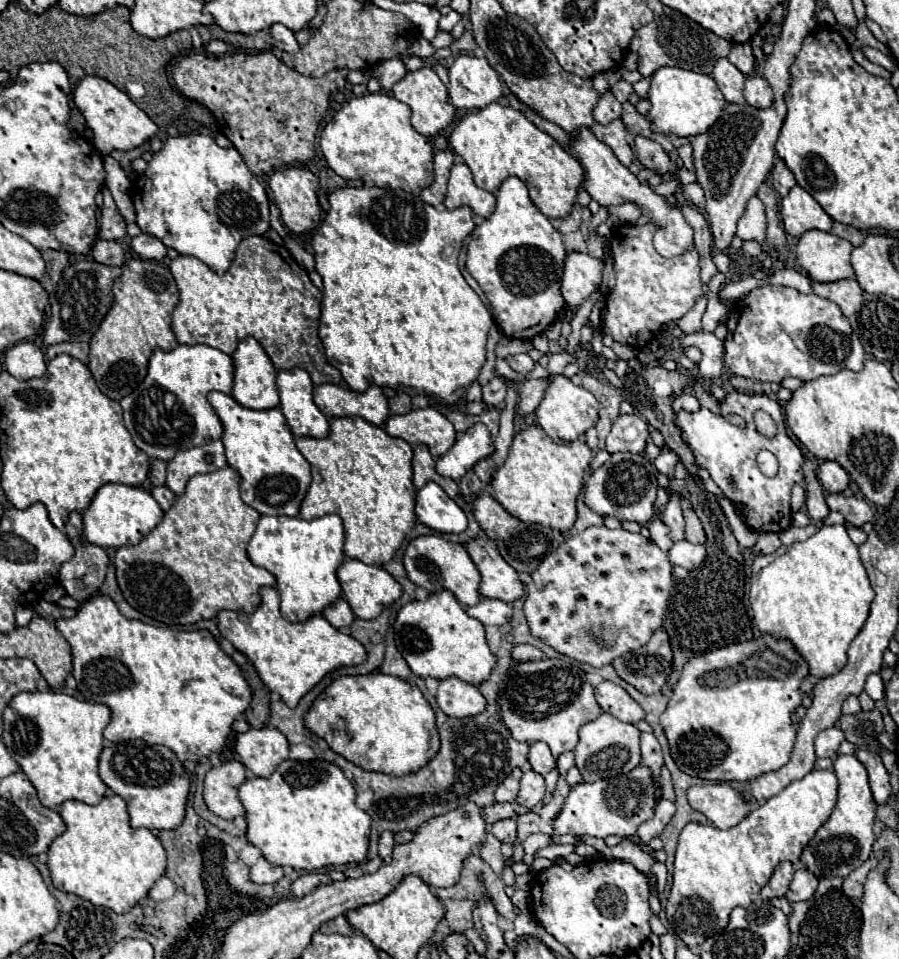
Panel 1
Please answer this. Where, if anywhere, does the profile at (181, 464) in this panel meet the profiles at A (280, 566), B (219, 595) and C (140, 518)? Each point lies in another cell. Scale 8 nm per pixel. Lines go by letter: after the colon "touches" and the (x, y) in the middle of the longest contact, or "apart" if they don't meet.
A: apart
B: touches (198, 474)
C: apart

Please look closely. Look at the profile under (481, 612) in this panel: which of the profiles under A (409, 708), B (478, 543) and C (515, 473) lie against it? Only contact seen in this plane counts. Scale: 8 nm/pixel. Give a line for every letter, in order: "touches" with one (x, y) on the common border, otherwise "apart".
A: apart
B: touches (496, 598)
C: apart

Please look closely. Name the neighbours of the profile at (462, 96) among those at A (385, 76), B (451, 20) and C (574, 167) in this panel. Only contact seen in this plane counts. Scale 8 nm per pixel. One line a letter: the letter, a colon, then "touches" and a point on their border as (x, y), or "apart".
A: apart
B: apart
C: touches (484, 106)

